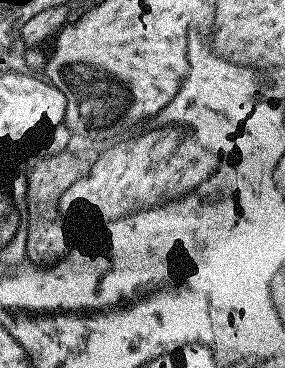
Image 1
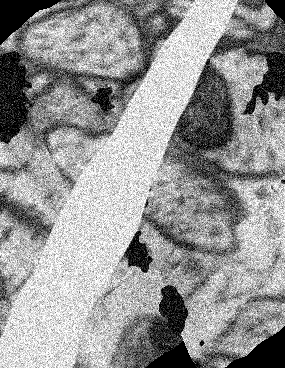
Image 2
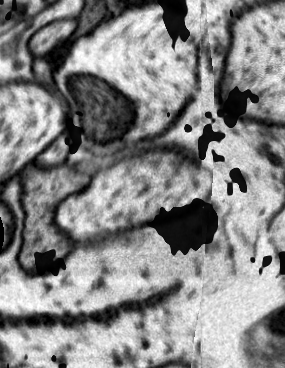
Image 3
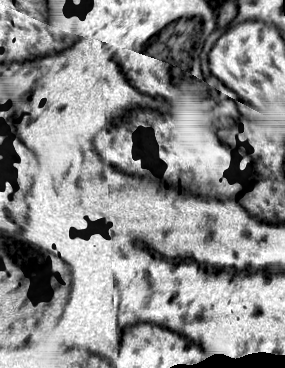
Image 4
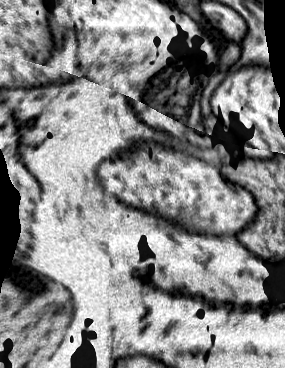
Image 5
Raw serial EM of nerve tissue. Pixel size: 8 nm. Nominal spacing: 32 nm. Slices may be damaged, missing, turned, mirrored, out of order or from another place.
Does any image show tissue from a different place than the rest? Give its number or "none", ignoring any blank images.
none

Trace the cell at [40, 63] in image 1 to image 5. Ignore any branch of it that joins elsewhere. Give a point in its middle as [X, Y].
[231, 55]

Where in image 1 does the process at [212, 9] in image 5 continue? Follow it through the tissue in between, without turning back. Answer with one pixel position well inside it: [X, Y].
[47, 23]

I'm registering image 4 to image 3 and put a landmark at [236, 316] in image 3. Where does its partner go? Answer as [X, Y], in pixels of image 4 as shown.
[75, 249]

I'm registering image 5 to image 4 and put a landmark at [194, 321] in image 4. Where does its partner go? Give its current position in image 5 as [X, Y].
[188, 355]

